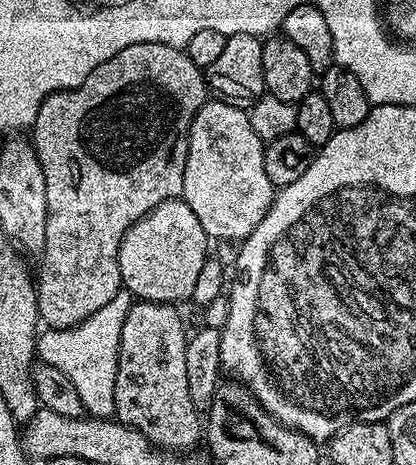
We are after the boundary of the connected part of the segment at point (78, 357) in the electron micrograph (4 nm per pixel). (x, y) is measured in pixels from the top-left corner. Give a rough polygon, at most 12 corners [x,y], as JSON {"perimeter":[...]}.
{"perimeter":[[122,289],[77,327],[41,330],[39,362],[66,373],[97,419],[116,413]]}

